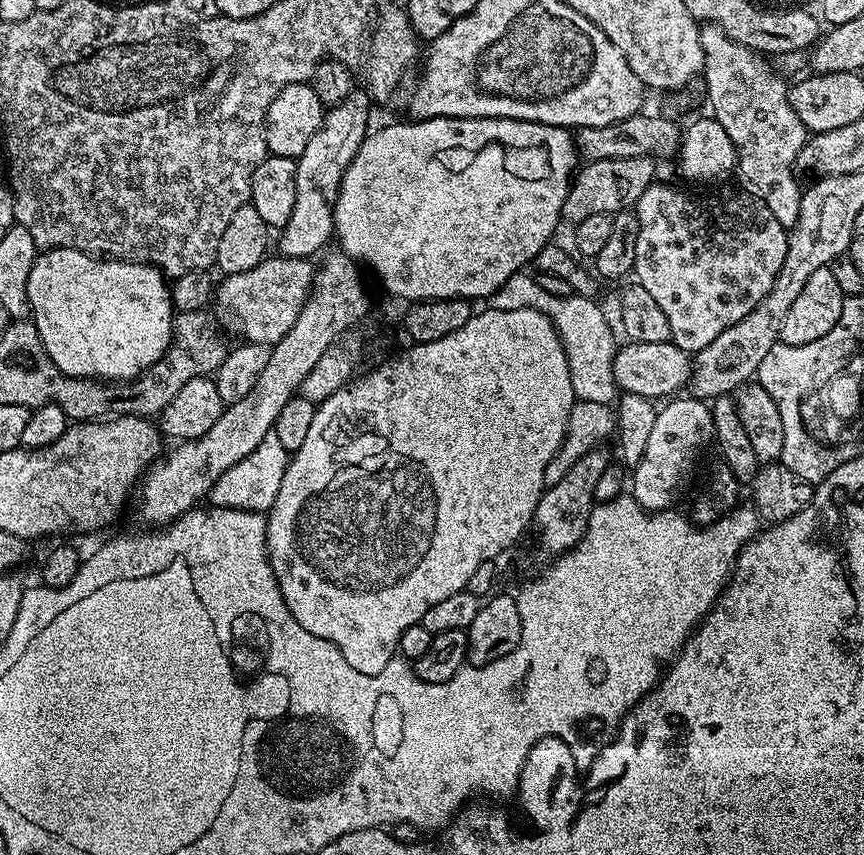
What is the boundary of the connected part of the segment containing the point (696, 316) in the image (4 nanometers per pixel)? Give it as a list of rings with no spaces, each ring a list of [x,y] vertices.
[[[653,182],[634,206],[638,218],[638,246],[634,246],[634,276],[642,286],[646,286],[646,290],[654,297],[654,302],[658,302],[662,314],[666,314],[670,324],[671,343],[678,345],[686,353],[695,354],[710,346],[710,342],[714,342],[714,338],[718,338],[722,330],[734,326],[734,322],[742,322],[742,318],[746,318],[746,314],[750,314],[750,310],[754,310],[754,306],[758,306],[758,302],[762,302],[766,294],[770,294],[774,278],[778,278],[778,270],[782,270],[782,262],[786,262],[789,229],[784,228],[782,222],[774,218],[774,214],[770,214],[770,206],[766,206],[766,202],[762,202],[755,194],[728,196],[725,200],[715,200],[712,196],[691,196],[672,184],[660,183]]]

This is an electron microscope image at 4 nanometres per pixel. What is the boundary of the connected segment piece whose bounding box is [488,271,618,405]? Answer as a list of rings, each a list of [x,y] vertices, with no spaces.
[[[519,271],[506,280],[488,298],[488,306],[496,310],[538,310],[550,318],[563,342],[570,366],[570,382],[577,400],[611,405],[618,394],[613,380],[613,358],[618,347],[618,339],[593,297],[572,293],[569,296],[554,295],[543,290],[531,273]]]

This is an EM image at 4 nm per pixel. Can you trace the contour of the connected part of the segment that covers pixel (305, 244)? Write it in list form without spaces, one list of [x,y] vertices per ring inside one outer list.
[[[354,90],[341,104],[331,105],[325,111],[322,126],[318,126],[318,134],[314,134],[314,138],[310,138],[306,145],[306,150],[295,157],[294,214],[290,214],[290,222],[286,222],[279,233],[279,255],[312,258],[328,239],[333,239],[336,226],[334,210],[340,193],[340,183],[350,162],[354,162],[354,154],[358,154],[370,131],[368,104],[370,105],[369,93]]]

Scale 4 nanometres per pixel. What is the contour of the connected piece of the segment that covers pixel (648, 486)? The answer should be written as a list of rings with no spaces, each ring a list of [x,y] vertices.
[[[672,398],[654,418],[654,427],[646,442],[646,454],[630,472],[630,495],[648,512],[667,512],[680,496],[688,475],[696,468],[700,451],[714,440],[712,409],[705,401],[695,398]]]

